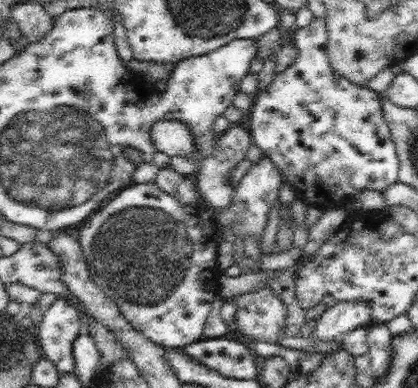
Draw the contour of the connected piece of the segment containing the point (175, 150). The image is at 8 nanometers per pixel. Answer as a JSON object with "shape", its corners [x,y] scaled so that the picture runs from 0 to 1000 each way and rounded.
{"shape":[[[378,309],[359,340],[373,387],[407,405],[459,405],[469,392],[464,353],[450,322],[426,309]]]}

